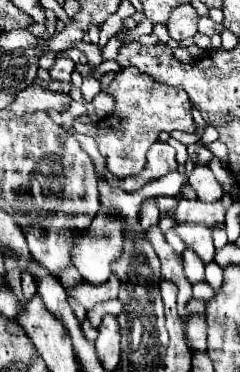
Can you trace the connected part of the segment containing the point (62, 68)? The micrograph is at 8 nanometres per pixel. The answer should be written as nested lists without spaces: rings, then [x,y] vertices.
[[[60,56],[60,58],[54,62],[54,66],[52,66],[48,72],[50,72],[52,80],[70,82],[70,74],[72,74],[74,70],[76,70],[76,64],[74,64],[70,58],[66,58],[66,56]]]

